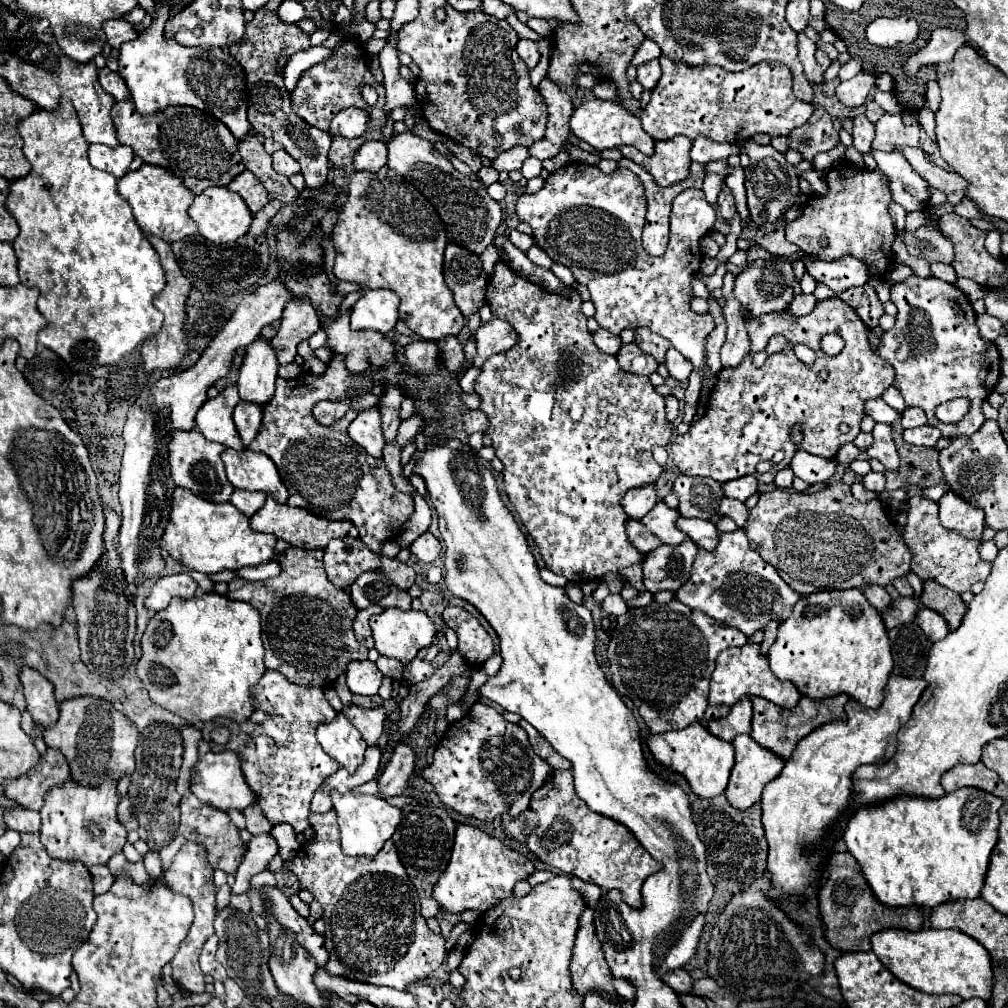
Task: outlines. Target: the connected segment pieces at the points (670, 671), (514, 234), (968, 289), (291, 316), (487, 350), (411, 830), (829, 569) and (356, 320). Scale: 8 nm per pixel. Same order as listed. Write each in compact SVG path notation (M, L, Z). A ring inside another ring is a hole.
M670 600L668 604L648 604L644 608L630 608L624 616L618 616L618 624L612 632L608 644L608 660L612 670L612 686L616 692L636 706L642 720L648 724L652 734L662 734L668 730L686 728L692 722L718 720L728 716L728 706L710 706L708 704L708 684L714 672L716 656L732 646L744 646L748 638L730 626L708 618L708 614L684 606L680 600Z
M506 228L504 230L504 234L506 234L506 238L516 246L516 248L520 248L522 252L526 252L532 244L534 244L534 240L530 238L530 236L526 236L526 234L520 234L518 230L512 230L512 228Z
M958 278L956 280L956 286L966 294L969 300L984 299L984 294L986 294L986 290L982 286L978 286L976 282L972 282L972 280Z
M292 298L284 308L278 334L270 340L270 346L278 362L282 366L294 362L298 354L296 352L298 344L308 340L318 330L320 330L320 322L308 298Z
M492 318L490 322L482 322L478 326L478 330L474 332L474 340L476 340L474 366L480 368L490 356L502 350L510 350L516 344L518 336L508 322Z
M426 796L414 798L402 808L400 826L392 836L392 842L396 844L396 850L400 854L400 862L406 866L406 872L420 896L420 912L424 918L432 918L440 910L438 902L432 898L432 886L448 866L448 858L452 854L454 844L454 830L456 822L452 820L450 812L438 800L434 800L434 796Z
M834 482L824 490L814 494L794 492L794 490L772 490L758 498L758 504L748 512L744 524L750 548L756 550L766 562L770 562L780 578L798 594L806 596L820 590L836 588L860 588L866 584L888 586L894 578L910 572L912 554L904 544L900 530L888 520L888 512L880 500L868 504L858 502L848 484Z
M364 290L364 296L354 304L352 308L352 330L378 330L378 332L384 332L388 334L396 322L398 322L398 304L400 304L400 298L396 292L392 290Z

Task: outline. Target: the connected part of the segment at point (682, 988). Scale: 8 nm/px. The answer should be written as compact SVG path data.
M684 968L670 970L662 978L664 978L664 984L672 986L672 990L676 990L678 994L686 994L692 988L692 978L690 978L690 974Z

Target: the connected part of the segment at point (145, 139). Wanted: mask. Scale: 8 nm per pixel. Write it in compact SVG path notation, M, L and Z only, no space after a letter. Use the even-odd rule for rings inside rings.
M122 100L112 106L112 118L120 144L130 146L144 162L180 176L192 194L202 194L210 186L228 186L246 168L232 132L220 120L204 112L198 114L190 106L168 106L162 112L144 116L136 112L130 100Z

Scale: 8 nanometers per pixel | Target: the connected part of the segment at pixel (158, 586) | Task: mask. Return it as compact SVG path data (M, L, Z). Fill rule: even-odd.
M172 574L172 576L162 576L152 588L148 598L144 600L144 608L150 612L158 612L168 608L170 600L174 596L180 598L192 598L196 592L198 584L188 576L188 574Z

